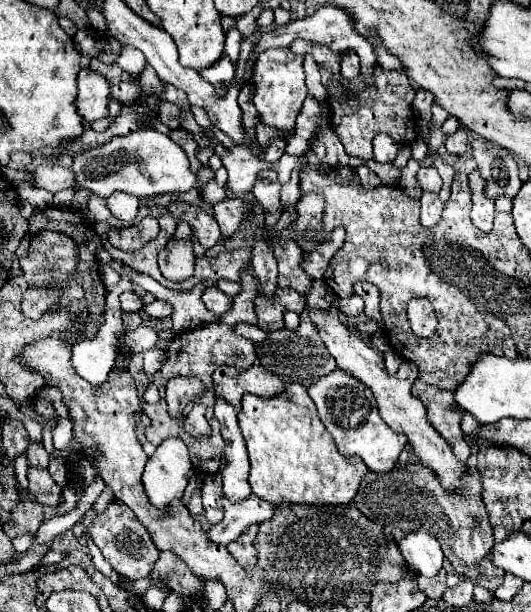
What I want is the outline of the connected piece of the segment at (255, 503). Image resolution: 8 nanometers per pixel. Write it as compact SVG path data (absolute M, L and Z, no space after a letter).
M250 495L242 503L230 503L224 499L224 519L208 529L208 539L216 545L228 545L238 539L238 535L252 523L262 523L270 519L274 507Z

